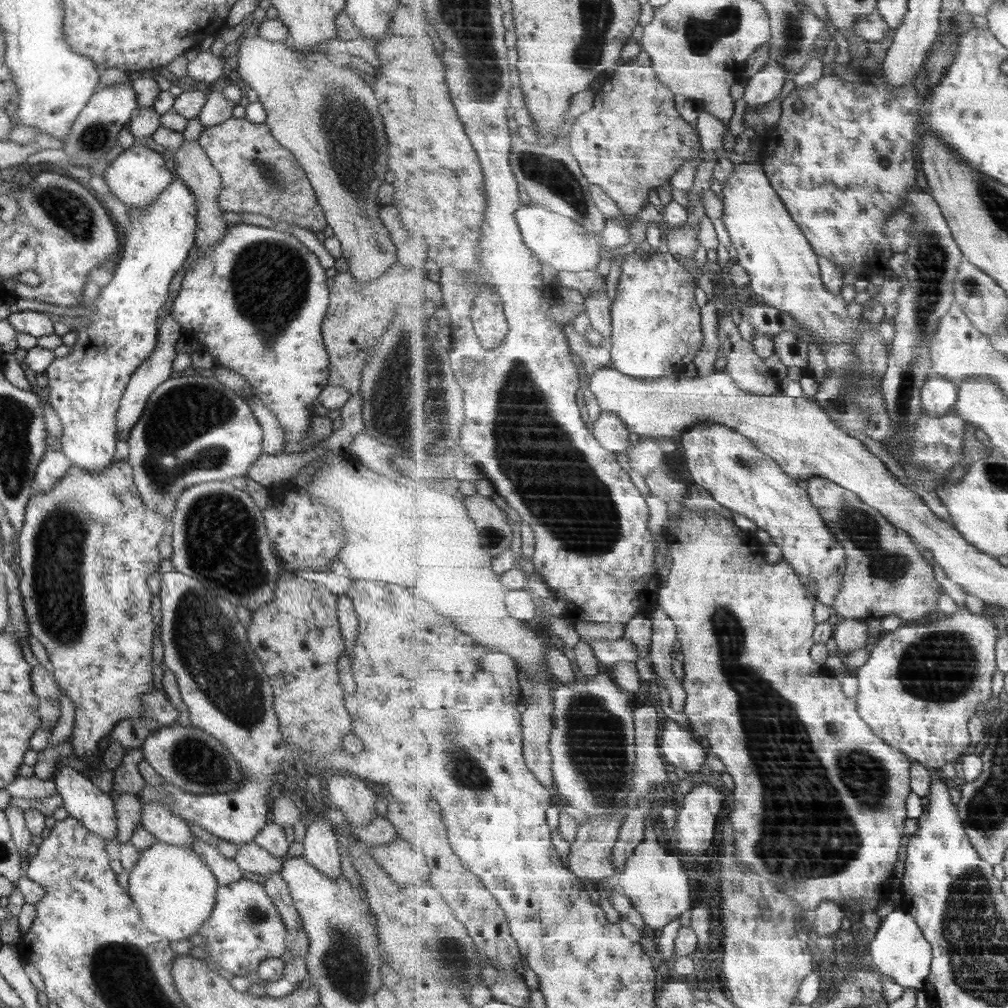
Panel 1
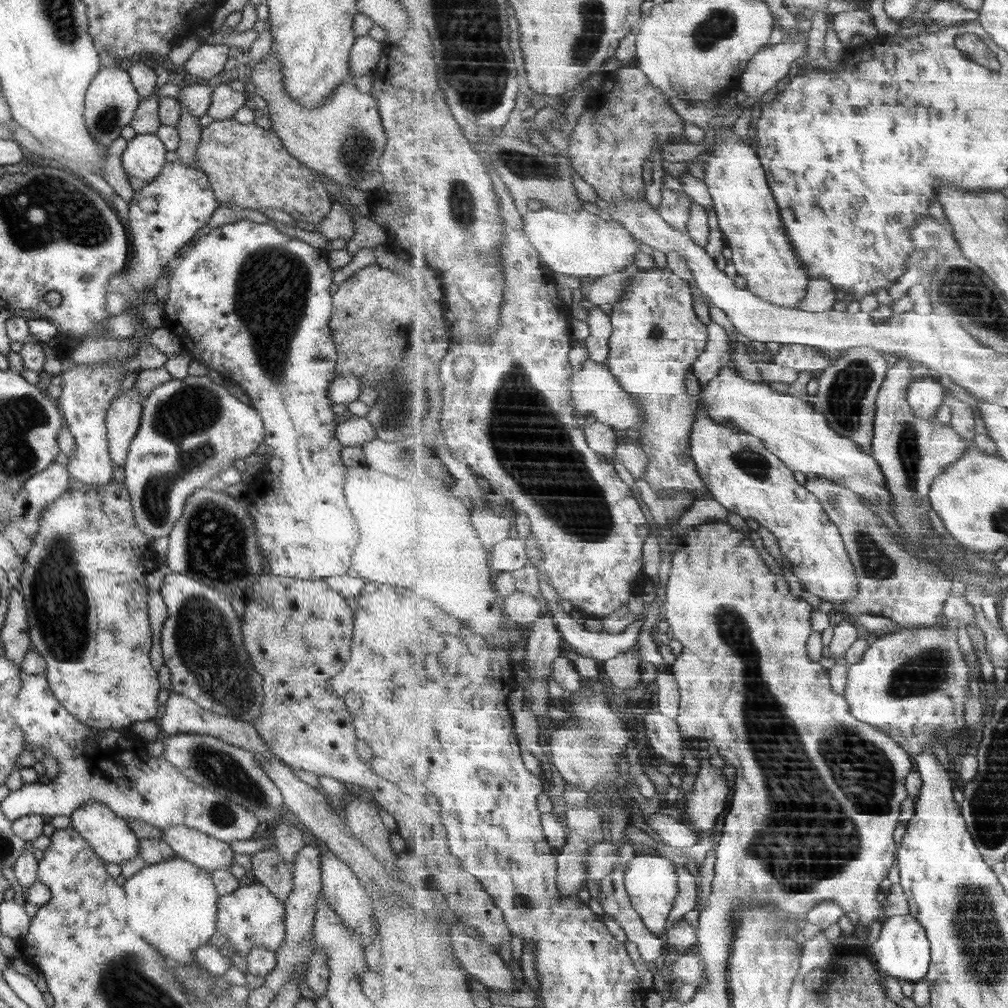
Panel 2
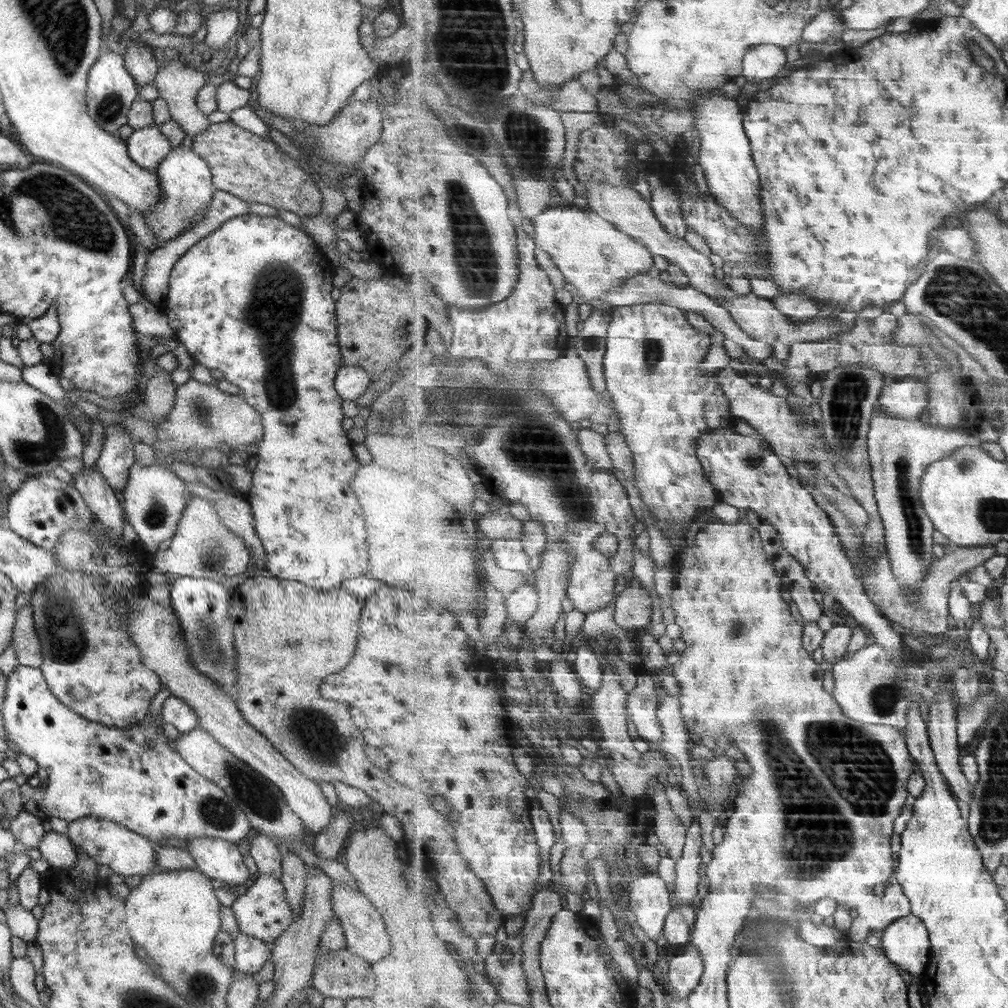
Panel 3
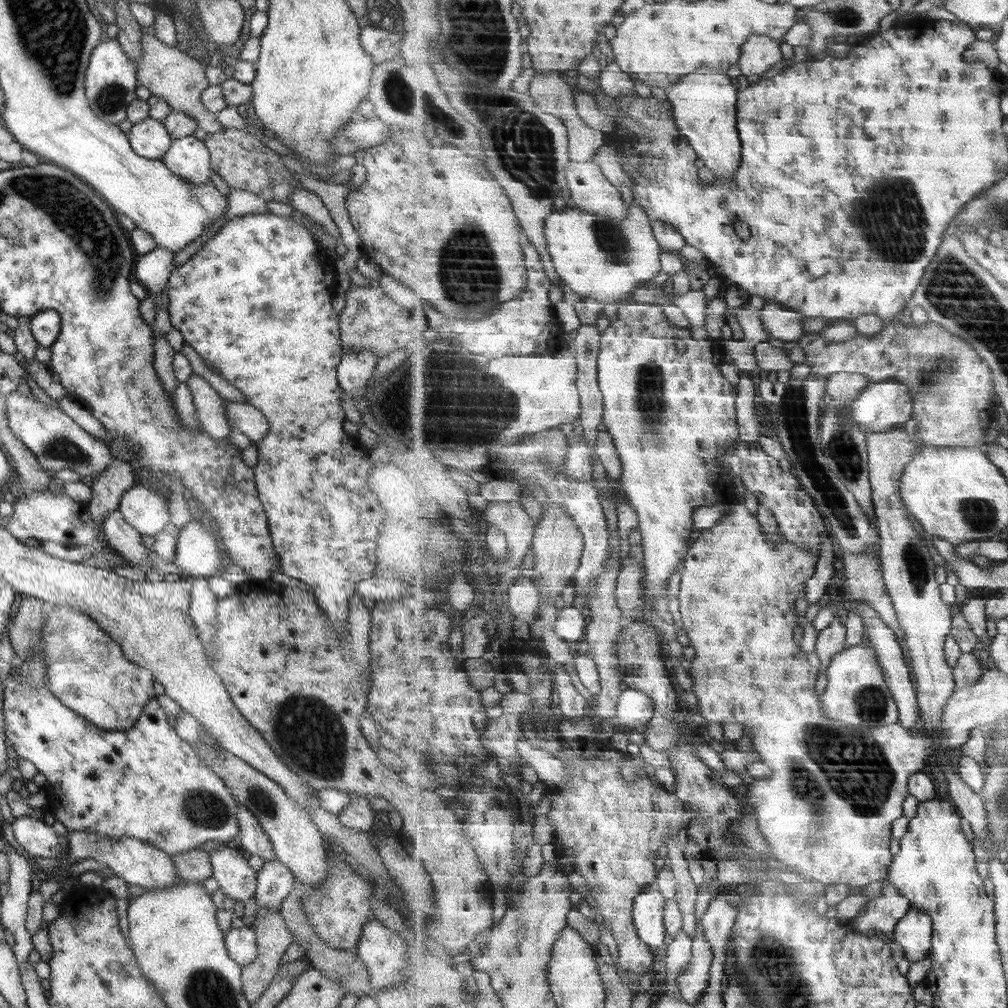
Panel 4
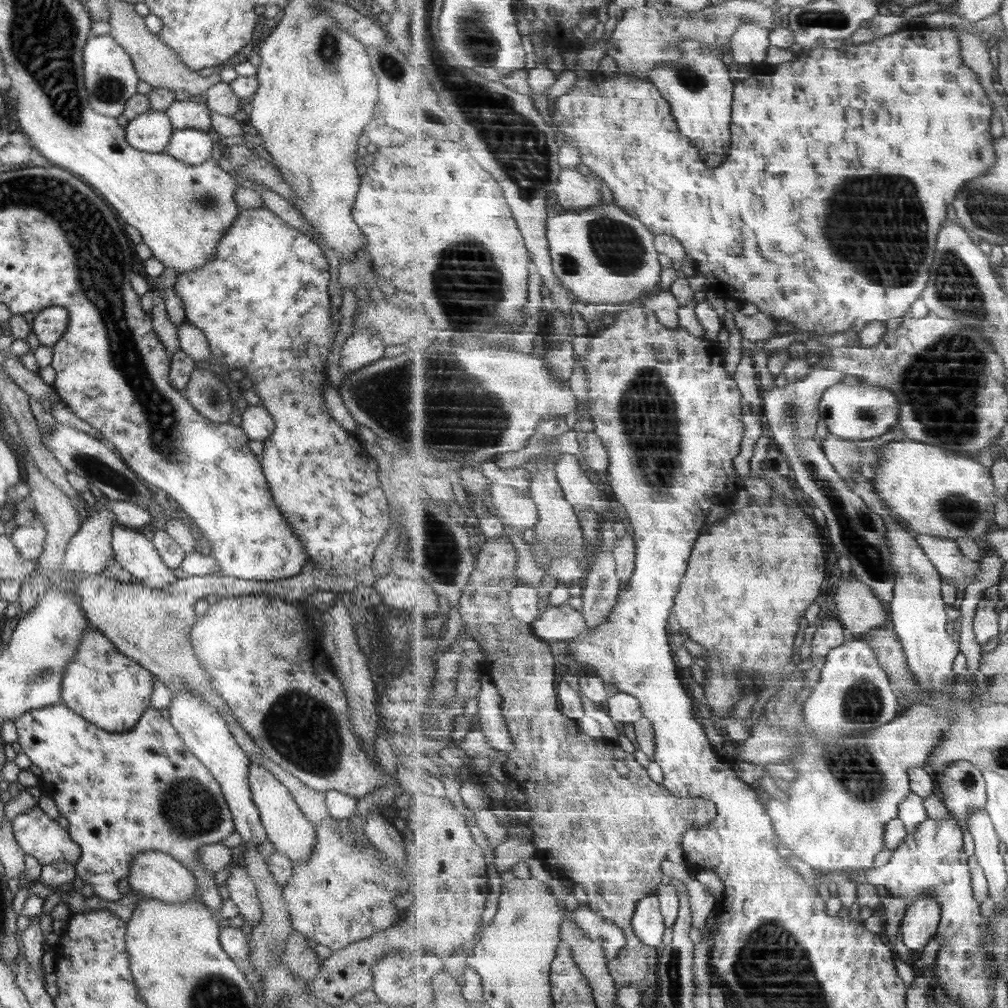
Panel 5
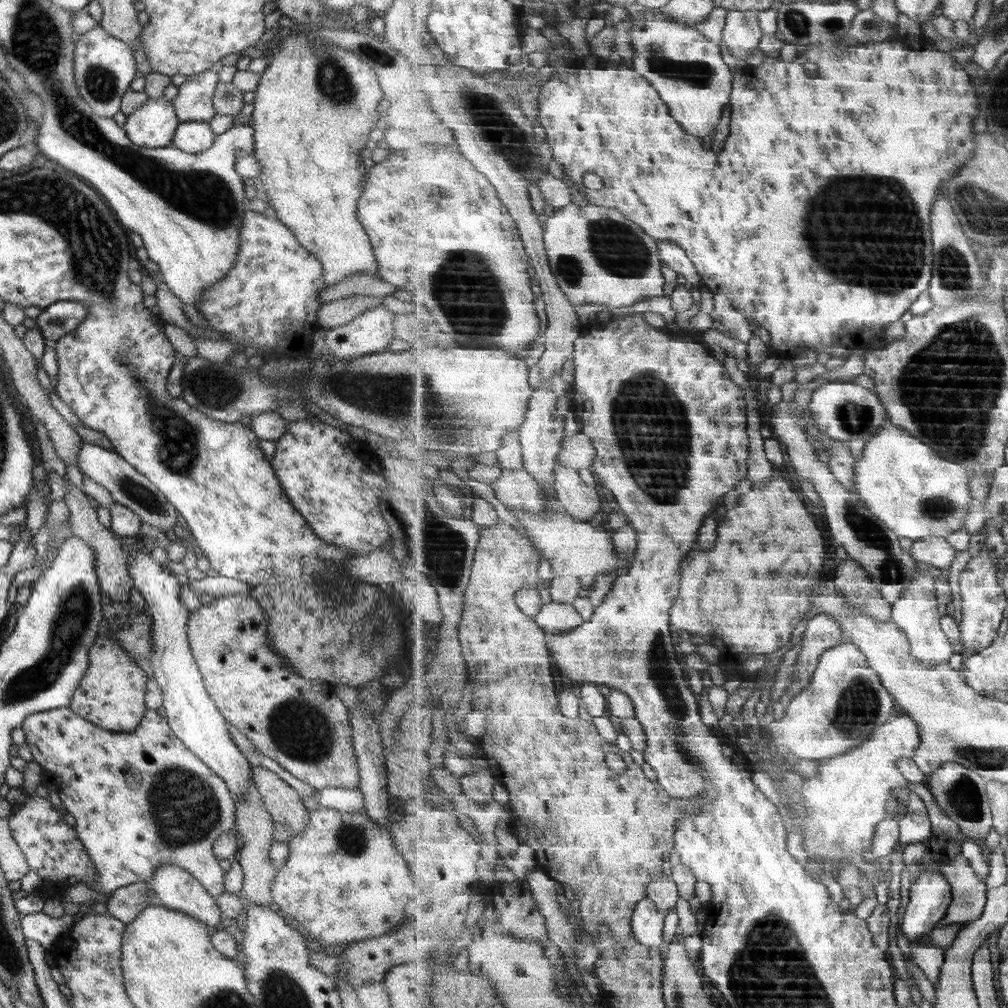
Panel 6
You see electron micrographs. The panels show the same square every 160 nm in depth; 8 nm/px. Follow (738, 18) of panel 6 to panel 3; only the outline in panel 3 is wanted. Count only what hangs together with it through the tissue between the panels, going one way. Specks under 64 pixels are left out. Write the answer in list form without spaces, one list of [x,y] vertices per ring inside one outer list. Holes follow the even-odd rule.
[[[757,44],[752,46],[745,55],[742,76],[749,83],[759,85],[763,80],[783,75],[787,64],[785,47]]]

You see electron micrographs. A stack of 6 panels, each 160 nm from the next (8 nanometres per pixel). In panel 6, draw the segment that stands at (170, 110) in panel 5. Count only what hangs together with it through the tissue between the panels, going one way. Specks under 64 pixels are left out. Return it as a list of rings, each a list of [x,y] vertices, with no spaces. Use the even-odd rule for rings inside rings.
[[[211,68],[199,74],[193,74],[177,88],[177,95],[171,98],[177,120],[179,122],[209,122],[215,116],[212,107],[212,96],[218,84],[216,68]]]

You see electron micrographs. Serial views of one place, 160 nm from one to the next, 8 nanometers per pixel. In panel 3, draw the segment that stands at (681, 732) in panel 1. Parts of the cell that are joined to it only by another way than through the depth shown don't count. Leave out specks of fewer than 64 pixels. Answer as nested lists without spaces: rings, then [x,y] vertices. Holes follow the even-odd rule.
[[[639,673],[637,688],[628,695],[627,716],[635,724],[640,739],[659,746],[664,732],[658,717],[660,700],[655,680],[651,674]]]

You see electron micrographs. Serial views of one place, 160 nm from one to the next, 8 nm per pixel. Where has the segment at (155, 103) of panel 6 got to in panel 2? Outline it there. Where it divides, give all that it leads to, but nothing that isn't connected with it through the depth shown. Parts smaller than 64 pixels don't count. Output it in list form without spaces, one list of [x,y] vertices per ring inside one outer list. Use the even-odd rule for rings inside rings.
[[[137,134],[126,141],[121,153],[121,168],[127,176],[135,176],[143,182],[155,178],[165,161],[163,143],[154,134]]]

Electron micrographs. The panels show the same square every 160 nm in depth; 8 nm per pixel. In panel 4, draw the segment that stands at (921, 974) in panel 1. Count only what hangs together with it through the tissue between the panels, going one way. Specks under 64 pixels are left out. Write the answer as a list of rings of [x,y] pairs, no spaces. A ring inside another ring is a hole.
[[[917,908],[911,911],[897,924],[895,943],[903,948],[909,962],[919,962],[932,951],[934,920],[930,915]]]

